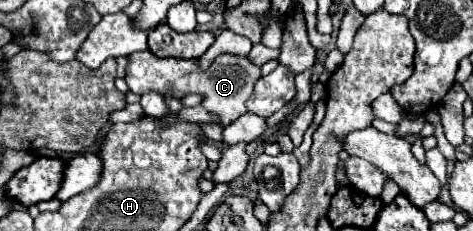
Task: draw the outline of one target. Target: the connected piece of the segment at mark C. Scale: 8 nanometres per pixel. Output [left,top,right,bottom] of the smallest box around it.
[126,51,260,127]

